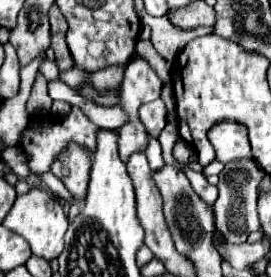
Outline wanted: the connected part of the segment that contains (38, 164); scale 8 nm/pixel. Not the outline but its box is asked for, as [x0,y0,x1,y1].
[19,107,99,175]

